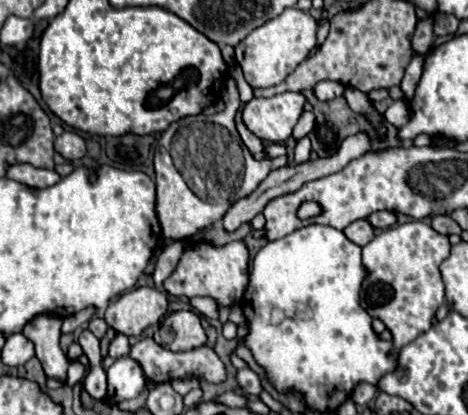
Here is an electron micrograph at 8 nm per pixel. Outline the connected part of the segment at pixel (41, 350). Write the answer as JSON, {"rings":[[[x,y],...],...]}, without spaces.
{"rings":[[[42,313],[28,321],[22,333],[36,345],[36,357],[40,359],[44,373],[48,377],[58,377],[66,381],[66,369],[70,361],[66,359],[64,351],[60,349],[60,335],[62,335],[62,317],[52,317]]]}

